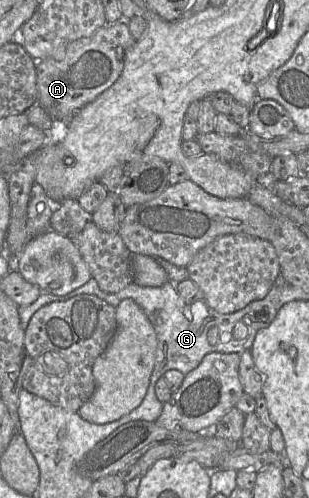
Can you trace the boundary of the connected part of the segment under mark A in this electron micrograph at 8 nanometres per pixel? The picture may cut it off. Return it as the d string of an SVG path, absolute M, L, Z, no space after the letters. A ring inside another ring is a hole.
M107 23L93 35L71 42L62 60L37 60L35 70L38 104L53 120L70 121L77 111L96 99L119 78L124 68L126 52L135 42L129 24Z

